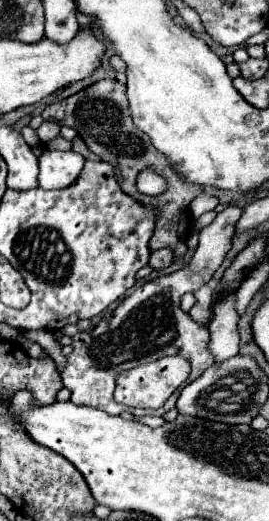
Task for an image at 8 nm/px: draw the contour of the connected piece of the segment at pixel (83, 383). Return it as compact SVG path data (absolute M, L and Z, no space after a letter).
M228 205L206 229L200 231L200 245L190 265L172 275L162 275L136 287L134 293L108 313L90 333L82 331L72 337L74 351L66 357L62 381L64 387L72 391L72 401L76 405L94 407L106 411L108 415L120 415L126 407L116 403L112 397L116 375L166 355L180 355L190 361L190 379L184 385L196 381L210 365L214 365L214 357L208 349L208 329L192 321L192 317L180 309L180 297L188 291L200 289L212 279L214 271L222 265L228 249L232 247L240 215L242 207Z

